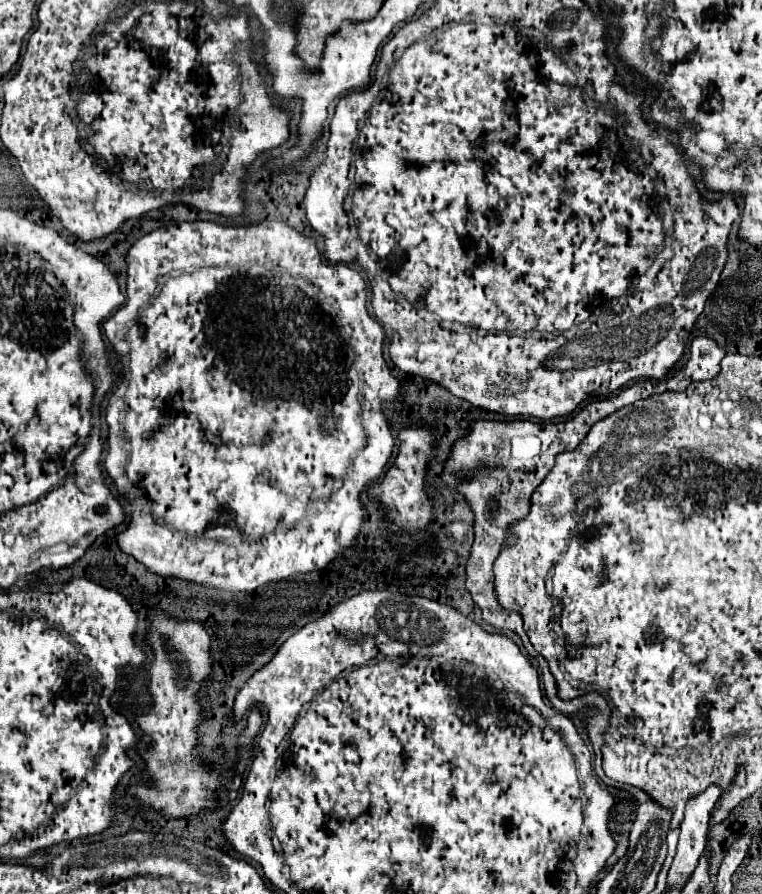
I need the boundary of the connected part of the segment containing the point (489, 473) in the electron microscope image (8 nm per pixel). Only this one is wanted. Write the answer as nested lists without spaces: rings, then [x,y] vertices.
[[[696,337],[690,345],[690,357],[686,361],[686,365],[676,371],[672,377],[662,379],[662,381],[638,381],[634,383],[630,389],[622,389],[620,393],[600,399],[600,401],[590,401],[586,403],[578,413],[574,413],[572,417],[568,417],[566,421],[540,421],[539,424],[533,423],[530,420],[515,420],[515,421],[490,421],[484,419],[474,419],[466,431],[466,437],[454,441],[450,457],[444,465],[442,471],[442,481],[450,487],[456,489],[464,501],[470,505],[472,513],[474,513],[474,543],[472,543],[472,551],[466,563],[466,589],[470,591],[474,603],[482,609],[484,621],[492,627],[496,627],[498,631],[514,631],[522,637],[522,643],[526,647],[526,651],[538,661],[542,673],[544,673],[544,689],[548,693],[550,703],[566,713],[584,713],[582,709],[586,707],[594,707],[594,713],[584,713],[584,717],[588,719],[588,735],[590,741],[594,745],[594,753],[596,753],[596,773],[598,777],[606,783],[606,785],[614,785],[612,779],[608,779],[604,775],[602,769],[602,747],[604,747],[604,737],[610,725],[610,705],[608,701],[596,693],[590,691],[586,695],[574,697],[570,701],[564,701],[558,697],[558,685],[554,675],[548,669],[548,663],[542,655],[538,655],[526,635],[526,631],[522,629],[522,619],[520,615],[516,615],[516,611],[504,611],[504,607],[500,607],[496,593],[494,593],[494,575],[492,575],[492,565],[500,553],[502,543],[506,541],[506,529],[510,523],[522,519],[528,513],[530,507],[530,495],[536,491],[536,487],[544,481],[544,477],[550,473],[550,469],[554,467],[554,459],[558,453],[562,451],[574,451],[582,439],[588,435],[588,431],[592,429],[594,423],[598,423],[600,419],[608,417],[610,413],[636,403],[638,399],[646,399],[650,395],[656,393],[664,393],[664,391],[684,391],[690,383],[696,381],[706,381],[718,375],[720,371],[720,361],[724,357],[724,349],[718,347],[718,343],[710,337]]]

